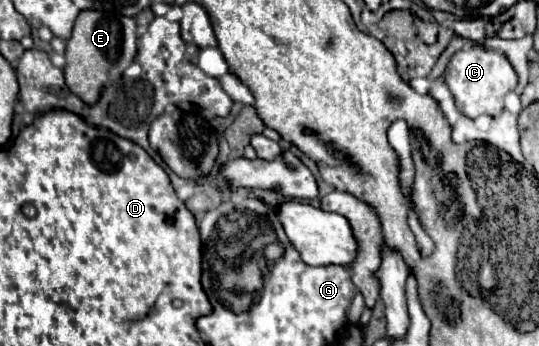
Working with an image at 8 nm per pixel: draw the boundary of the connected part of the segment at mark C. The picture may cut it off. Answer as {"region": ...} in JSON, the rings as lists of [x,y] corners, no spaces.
{"region":[[[478,45],[454,53],[454,57],[446,67],[444,79],[454,97],[456,109],[470,119],[476,119],[478,115],[502,113],[506,93],[514,91],[518,85],[518,77],[510,61],[500,51],[484,51]]]}

